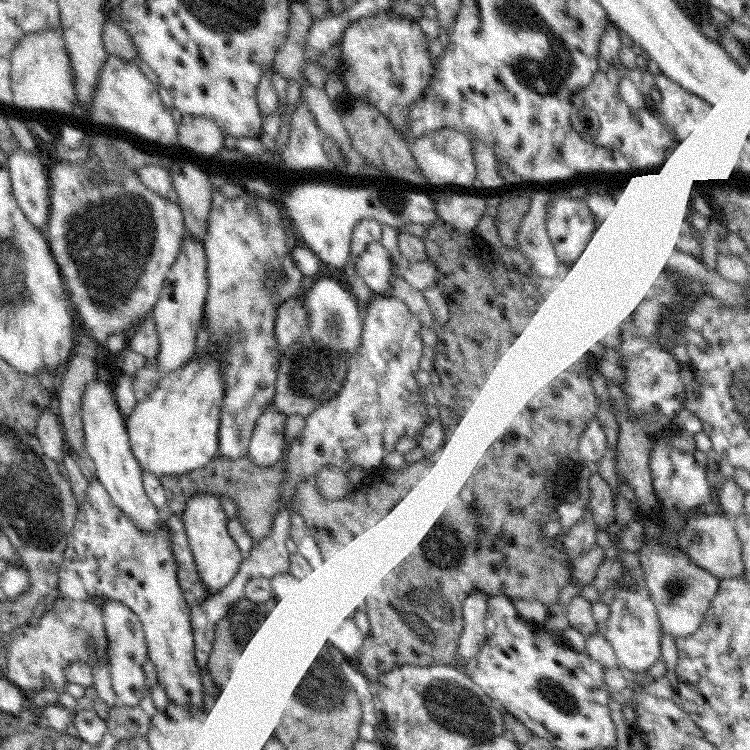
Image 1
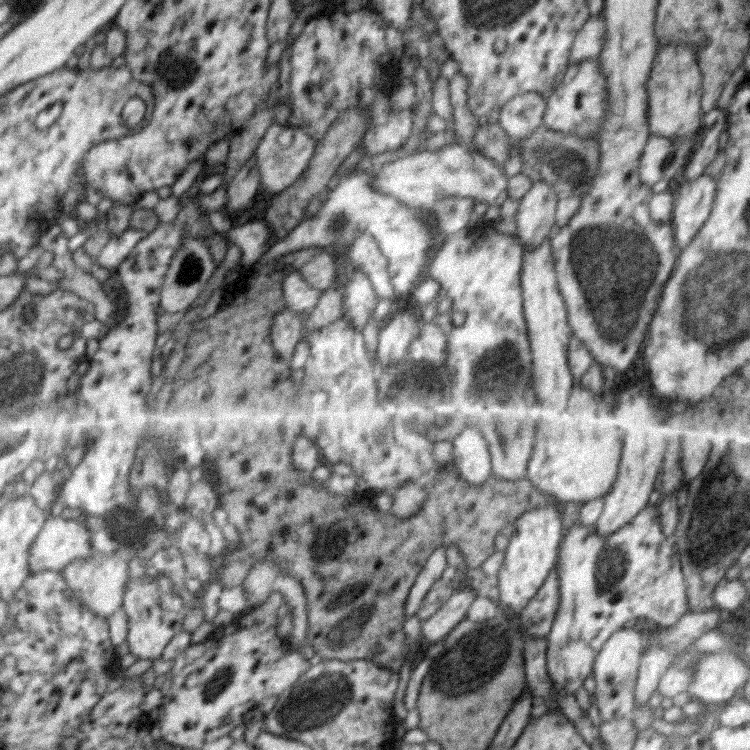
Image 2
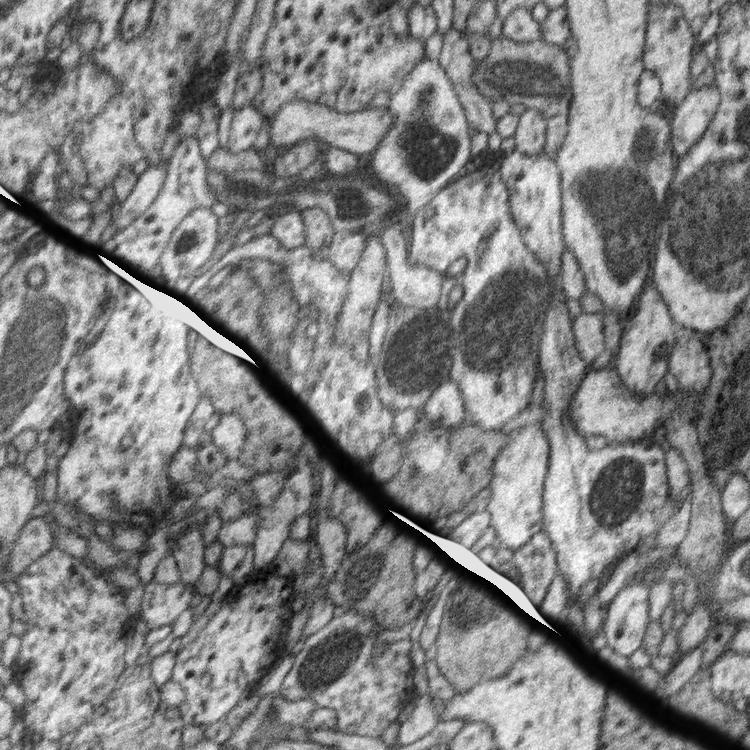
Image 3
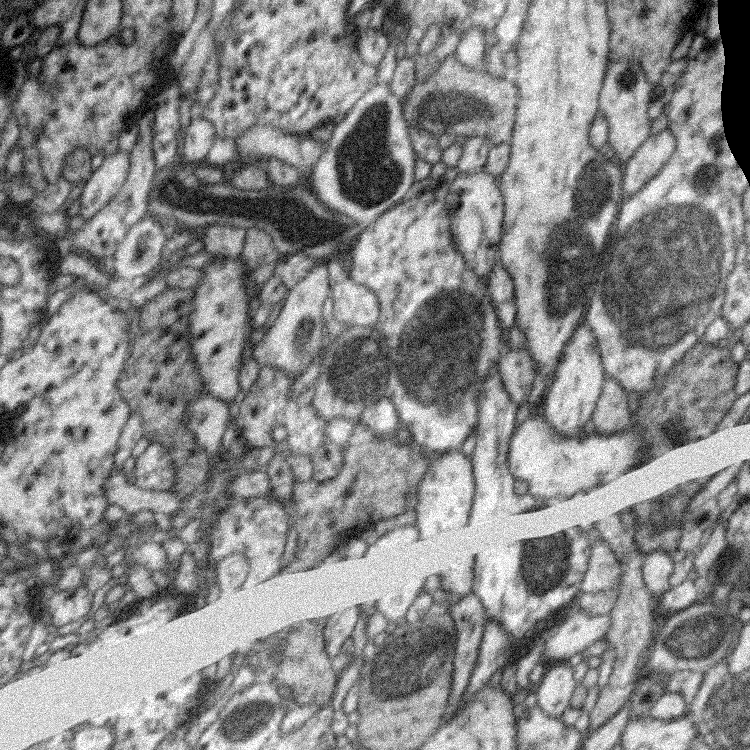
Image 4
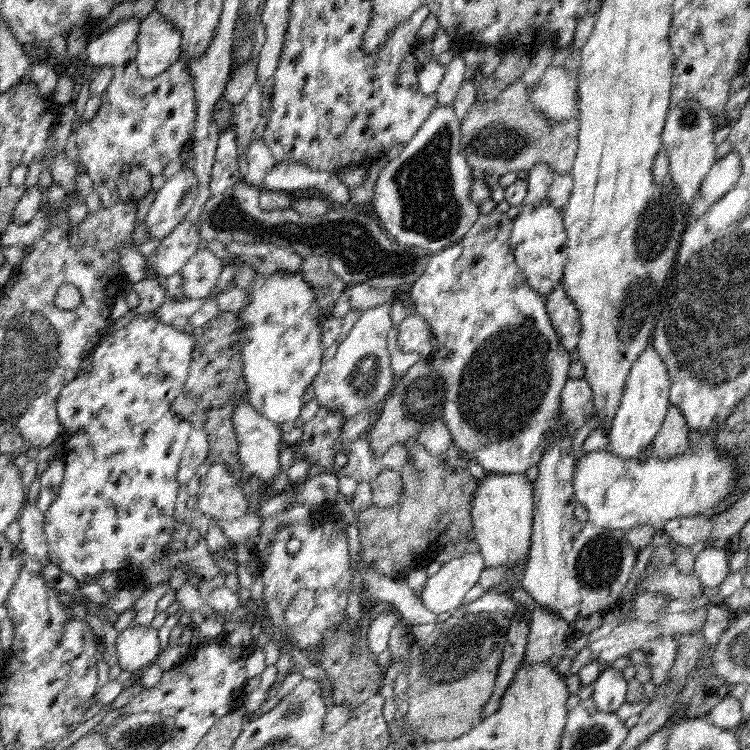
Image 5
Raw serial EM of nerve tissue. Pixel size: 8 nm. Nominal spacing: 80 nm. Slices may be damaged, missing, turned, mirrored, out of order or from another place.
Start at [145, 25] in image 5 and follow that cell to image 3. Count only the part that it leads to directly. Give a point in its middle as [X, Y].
[138, 12]

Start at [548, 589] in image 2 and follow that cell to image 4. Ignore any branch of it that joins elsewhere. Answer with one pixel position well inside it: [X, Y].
[470, 618]

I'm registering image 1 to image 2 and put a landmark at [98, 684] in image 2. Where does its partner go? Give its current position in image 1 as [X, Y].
[687, 699]

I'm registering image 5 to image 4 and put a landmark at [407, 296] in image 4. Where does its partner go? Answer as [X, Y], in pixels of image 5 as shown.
[472, 331]

